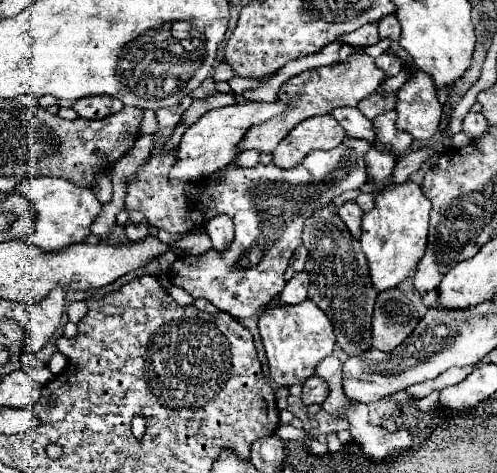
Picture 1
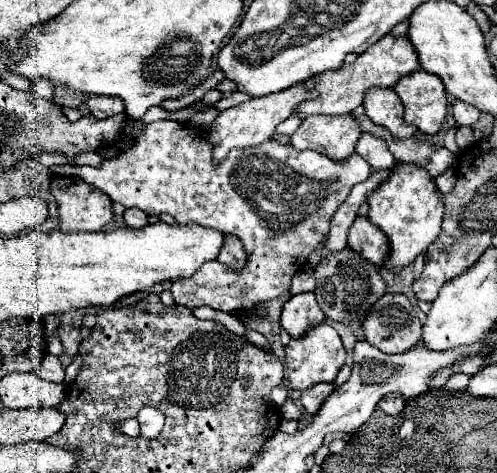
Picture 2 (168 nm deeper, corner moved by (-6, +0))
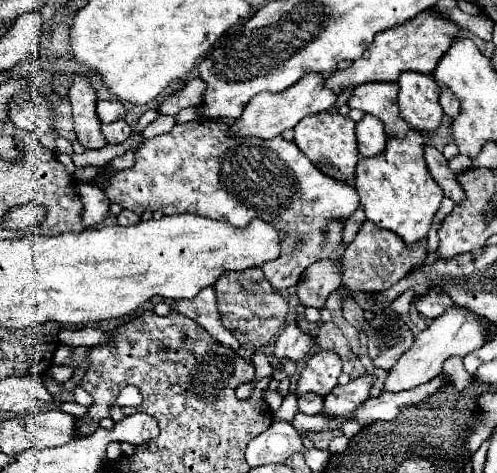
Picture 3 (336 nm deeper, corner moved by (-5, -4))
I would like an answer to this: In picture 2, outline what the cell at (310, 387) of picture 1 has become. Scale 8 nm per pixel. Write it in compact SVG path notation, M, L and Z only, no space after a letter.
M320 383L308 391L302 391L302 397L300 397L300 403L302 407L310 413L310 415L316 415L320 405L324 403L324 399L334 391L334 385L332 383Z

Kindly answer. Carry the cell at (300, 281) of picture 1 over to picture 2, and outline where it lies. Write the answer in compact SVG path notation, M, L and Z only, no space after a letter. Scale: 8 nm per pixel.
M300 293L284 303L280 325L292 339L300 339L310 329L322 325L324 319L326 317L318 307L314 293Z

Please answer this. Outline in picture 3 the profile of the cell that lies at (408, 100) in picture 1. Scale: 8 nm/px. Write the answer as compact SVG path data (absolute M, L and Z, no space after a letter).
M407 71L399 77L399 113L415 131L435 131L441 125L439 85L431 75Z

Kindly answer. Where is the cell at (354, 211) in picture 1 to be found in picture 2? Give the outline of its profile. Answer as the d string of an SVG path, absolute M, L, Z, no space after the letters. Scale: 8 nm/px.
M356 217L352 229L348 231L348 247L376 267L384 267L384 261L390 255L388 237L370 223L368 217Z

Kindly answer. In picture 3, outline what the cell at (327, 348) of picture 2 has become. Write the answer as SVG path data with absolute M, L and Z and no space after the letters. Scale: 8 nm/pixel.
M321 349L317 351L311 359L307 359L305 369L299 375L297 381L297 395L305 395L309 391L327 395L335 385L341 375L341 359L335 351Z

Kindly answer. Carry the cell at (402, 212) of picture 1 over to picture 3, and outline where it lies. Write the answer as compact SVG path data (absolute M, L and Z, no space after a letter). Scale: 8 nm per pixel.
M411 129L405 139L391 137L381 157L361 159L357 163L355 187L361 195L361 207L367 219L377 227L397 233L407 247L427 237L443 199L443 191L431 173L427 173L423 159L423 137L415 129Z

